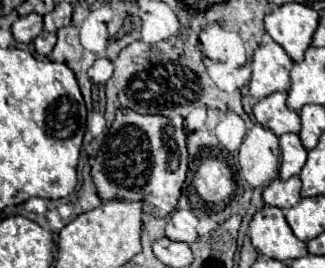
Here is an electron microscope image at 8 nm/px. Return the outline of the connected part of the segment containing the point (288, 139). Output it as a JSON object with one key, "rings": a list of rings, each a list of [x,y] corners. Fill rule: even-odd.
{"rings":[[[283,134],[279,138],[279,146],[281,146],[281,170],[279,170],[279,176],[281,176],[281,180],[289,180],[291,176],[299,174],[301,168],[305,166],[307,150],[301,144],[297,134]]]}

